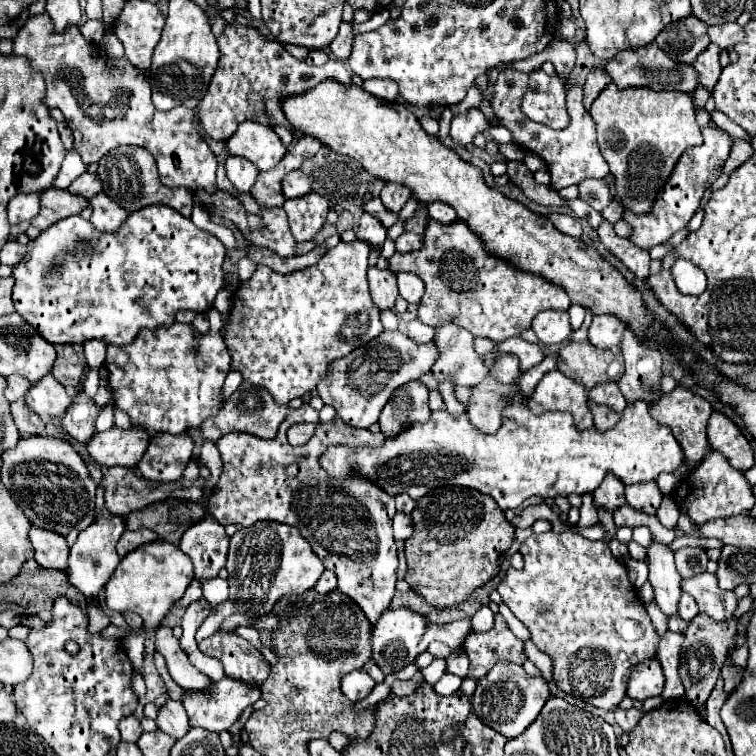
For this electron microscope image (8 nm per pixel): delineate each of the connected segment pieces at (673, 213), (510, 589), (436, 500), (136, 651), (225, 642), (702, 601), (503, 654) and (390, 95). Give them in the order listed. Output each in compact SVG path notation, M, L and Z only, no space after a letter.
M708 122L702 128L702 136L704 136L702 146L688 148L682 154L682 158L676 162L670 178L666 180L666 184L662 186L662 190L654 198L652 210L648 214L634 214L632 210L624 212L622 218L632 228L632 232L628 236L628 240L632 244L636 244L636 246L640 246L644 250L650 250L652 246L664 244L666 240L670 240L674 232L678 232L680 228L684 228L690 222L692 214L700 206L700 200L702 200L706 188L710 188L718 180L718 176L722 174L722 166L724 166L732 146L734 146L734 138L724 128L716 126L714 122Z
M576 532L532 534L520 546L520 552L524 556L524 568L516 570L510 566L498 584L502 602L520 622L524 622L538 650L552 658L554 682L562 692L592 706L614 710L626 696L626 684L632 668L646 658L654 658L660 640L650 616L646 614L644 602L638 598L636 588L628 580L626 566L614 558L606 542L592 542Z
M440 486L438 490L430 490L430 494L416 502L412 520L414 534L404 542L408 562L404 580L434 608L450 608L468 602L478 588L498 576L498 560L514 542L514 526L504 518L504 512L498 508L494 498L460 486Z
M154 540L150 544L142 544L130 554L126 554L120 564L116 566L114 574L110 576L110 582L106 582L106 604L114 612L136 612L142 616L146 630L139 636L128 636L124 639L124 648L130 658L134 670L143 674L143 653L145 635L150 628L158 626L162 618L170 612L172 604L182 598L184 590L194 578L192 560L176 546L168 544L164 540Z
M218 628L212 636L200 642L200 650L222 662L226 676L260 686L268 674L270 664L262 652L248 640L236 634L236 630Z
M704 572L704 574L698 574L698 578L688 578L686 582L682 582L682 590L696 600L700 612L708 614L716 622L726 622L736 612L738 600L734 592L722 590L714 574Z
M496 614L496 624L490 632L470 634L464 642L464 650L470 658L468 676L476 680L488 674L498 660L508 660L514 664L522 664L526 660L524 642L510 632L502 614Z
M374 78L374 80L364 80L364 90L386 100L386 102L394 102L398 98L398 86L394 80L388 78Z

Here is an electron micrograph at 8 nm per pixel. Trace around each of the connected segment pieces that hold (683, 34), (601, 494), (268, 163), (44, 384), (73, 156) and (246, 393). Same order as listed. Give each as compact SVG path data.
M694 16L672 22L656 36L656 44L676 62L692 64L696 56L710 44L706 24Z
M606 474L606 478L602 480L602 484L598 486L598 490L592 492L594 496L594 506L600 508L608 508L608 510L616 510L618 506L622 506L626 500L624 500L624 484L622 480L614 474Z
M252 120L242 122L242 126L238 126L226 144L230 154L248 158L258 170L274 168L286 154L286 146L276 136L276 132L270 126Z
M46 374L40 382L34 382L26 394L28 408L42 418L62 418L70 402L72 400L66 388L58 384L52 374Z
M72 148L72 150L68 150L66 160L62 162L62 168L60 168L58 178L54 180L53 186L60 189L67 189L70 186L70 182L74 178L78 178L78 174L82 174L82 172L86 172L86 166L80 160L80 154Z
M242 382L240 388L226 400L226 406L222 406L222 410L218 412L218 416L214 418L208 418L204 424L202 424L202 436L206 440L212 440L216 442L218 438L222 438L224 434L230 434L230 432L246 432L246 434L252 434L252 436L258 436L258 438L274 438L276 432L278 432L278 426L282 424L282 420L292 412L290 406L282 406L278 404L272 394L268 394L266 388L262 386L252 386L250 382Z

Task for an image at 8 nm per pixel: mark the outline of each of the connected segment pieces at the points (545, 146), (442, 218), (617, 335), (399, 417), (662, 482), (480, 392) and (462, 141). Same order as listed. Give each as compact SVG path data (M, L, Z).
M506 70L506 72L498 74L498 78L496 78L496 96L492 100L492 108L494 108L500 124L506 126L512 132L514 140L524 150L538 154L546 162L548 172L552 176L550 184L556 190L578 184L586 178L602 178L608 172L608 164L602 158L602 154L598 150L598 144L596 144L594 120L590 118L588 110L582 104L582 88L576 86L574 80L568 80L568 84L574 84L568 90L568 96L566 96L570 124L566 126L566 130L552 130L552 128L536 123L522 114L520 98L522 98L522 90L526 90L526 82L528 82L528 76L522 74L522 72L512 72L512 76L510 76L510 70Z
M430 202L428 204L428 216L436 218L442 224L450 224L456 220L456 210L446 202Z
M600 314L592 318L588 340L598 348L618 348L626 324L612 314Z
M412 380L394 390L392 398L382 408L378 422L382 434L394 436L398 434L398 430L410 426L410 422L426 422L428 418L428 388L420 380Z
M660 474L656 482L658 482L658 486L660 486L660 490L664 494L672 494L676 490L676 486L678 486L678 480L676 480L674 474Z
M482 382L482 386L472 388L474 394L468 404L468 416L470 422L476 428L482 428L484 432L496 432L500 428L500 410L508 406L508 402L502 400L502 396L520 394L518 384L514 386L498 386L498 382Z
M474 108L462 116L454 116L450 138L460 146L468 146L468 144L472 144L472 140L478 132L488 132L492 136L492 130L494 130L494 126L490 126L486 116Z

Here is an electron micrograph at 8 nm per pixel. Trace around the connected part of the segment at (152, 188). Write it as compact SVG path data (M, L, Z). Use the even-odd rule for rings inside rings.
M118 146L116 150L112 150L100 158L96 174L104 184L104 192L126 212L134 212L144 206L150 206L150 204L166 204L166 206L178 210L186 218L190 218L190 214L192 214L192 206L194 206L192 190L182 188L182 186L178 186L178 188L164 186L158 178L154 156L146 148Z

